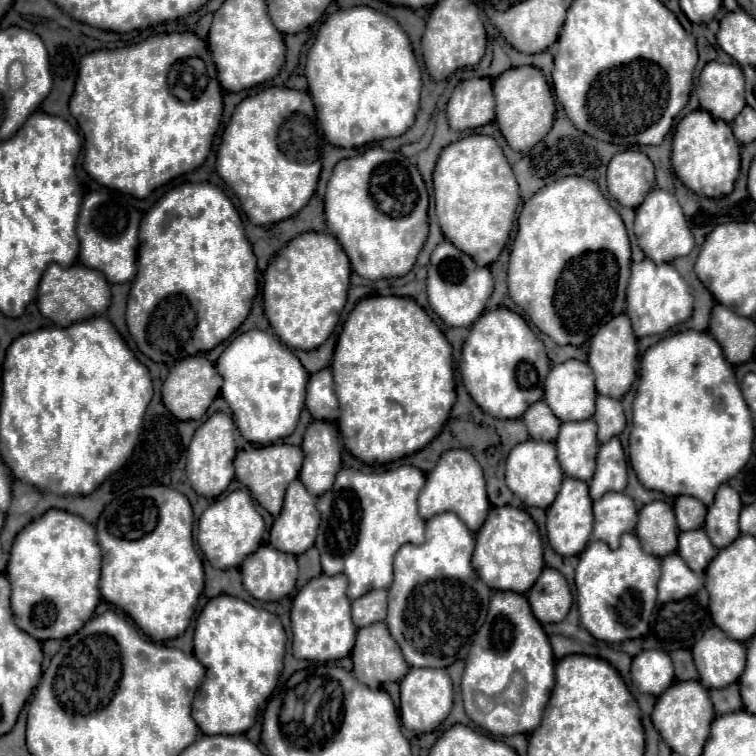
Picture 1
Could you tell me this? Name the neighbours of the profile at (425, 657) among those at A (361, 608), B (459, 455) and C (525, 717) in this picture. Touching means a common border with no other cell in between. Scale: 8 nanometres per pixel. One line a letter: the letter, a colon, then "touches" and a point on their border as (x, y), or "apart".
A: touches (386, 604)
B: touches (456, 516)
C: touches (488, 605)

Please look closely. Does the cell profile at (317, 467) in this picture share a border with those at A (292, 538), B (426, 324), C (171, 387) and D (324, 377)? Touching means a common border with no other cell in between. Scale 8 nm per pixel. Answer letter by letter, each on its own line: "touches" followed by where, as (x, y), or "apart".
A: touches (306, 487)
B: touches (338, 435)
C: apart
D: touches (324, 419)

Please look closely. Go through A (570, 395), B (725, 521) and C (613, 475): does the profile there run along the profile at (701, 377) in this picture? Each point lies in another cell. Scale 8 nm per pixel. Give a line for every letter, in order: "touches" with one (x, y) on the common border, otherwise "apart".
A: apart
B: touches (715, 493)
C: touches (627, 459)

